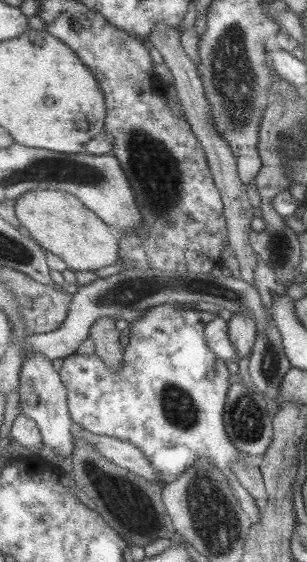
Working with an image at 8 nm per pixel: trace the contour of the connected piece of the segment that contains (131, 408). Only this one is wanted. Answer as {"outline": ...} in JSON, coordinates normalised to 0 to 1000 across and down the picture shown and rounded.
{"outline":[[[537,537],[482,546],[456,566],[420,575],[420,612],[404,621],[388,660],[349,653],[313,628],[241,628],[208,639],[192,664],[218,690],[228,740],[244,760],[436,790],[469,804],[528,861],[583,851],[651,811],[678,815],[743,851],[782,900],[831,934],[844,931],[853,900],[756,842],[756,822],[775,819],[788,804],[756,792],[730,760],[726,738],[752,685],[749,658],[736,653],[736,642],[684,623],[668,603],[671,578],[697,562],[678,559],[678,553],[632,548],[616,552],[580,544],[586,539]]]}

